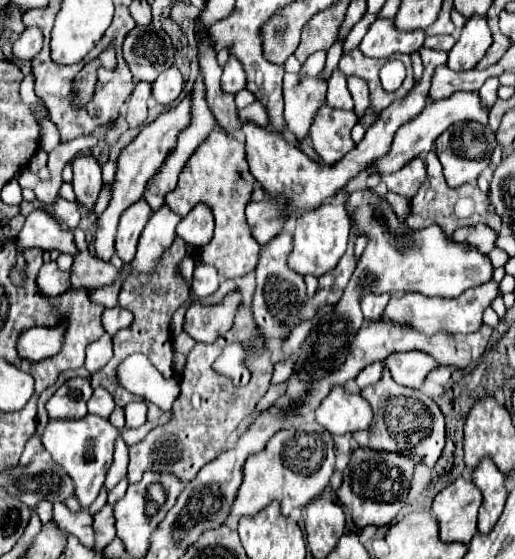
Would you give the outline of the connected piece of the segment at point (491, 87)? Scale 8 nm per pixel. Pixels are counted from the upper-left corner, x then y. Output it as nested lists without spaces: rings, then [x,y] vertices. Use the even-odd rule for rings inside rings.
[[[490,78],[486,80],[486,84],[478,90],[482,106],[486,106],[488,110],[494,106],[494,102],[498,100],[498,78]]]

